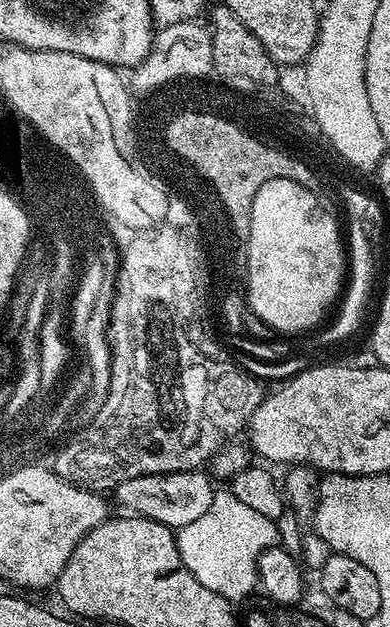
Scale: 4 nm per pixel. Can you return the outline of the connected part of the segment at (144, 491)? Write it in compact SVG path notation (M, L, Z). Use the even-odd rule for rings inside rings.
M187 469L181 473L156 473L155 475L139 475L131 479L117 481L115 493L117 501L124 512L138 517L149 517L176 531L187 527L187 523L195 523L199 515L211 507L215 492L214 478L201 469Z

